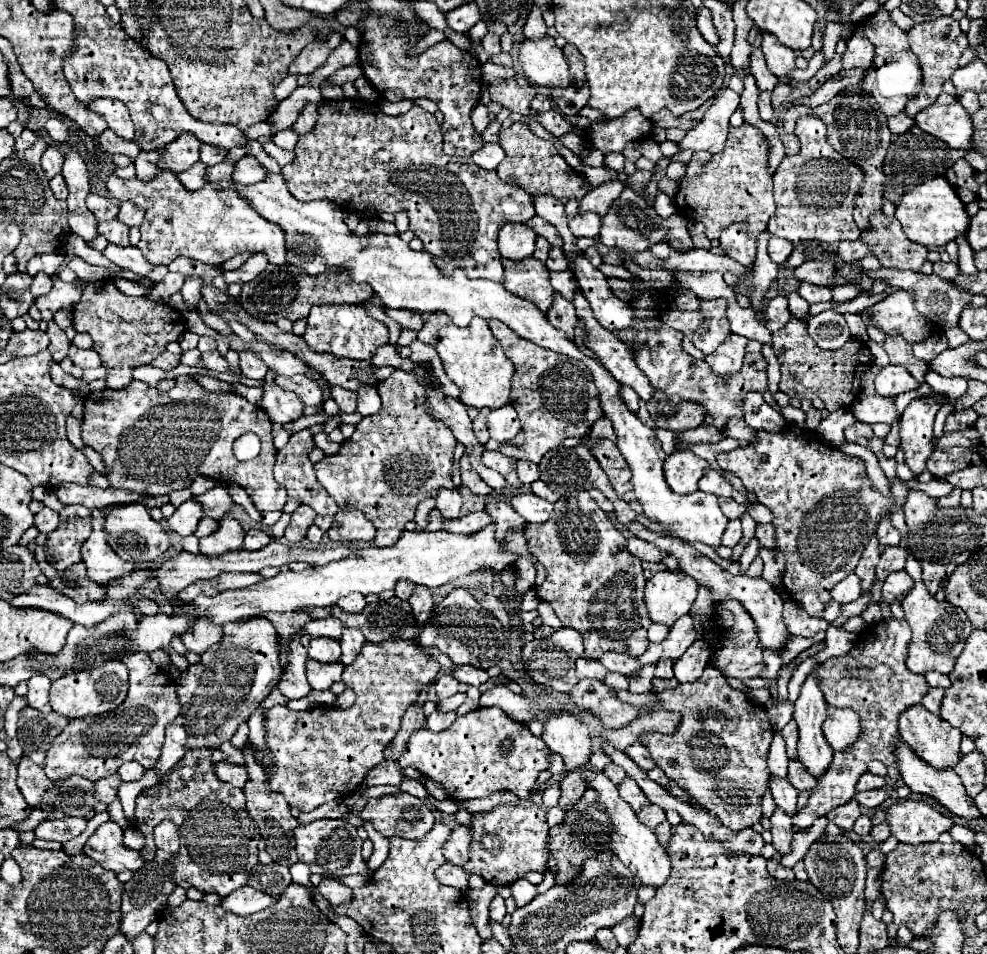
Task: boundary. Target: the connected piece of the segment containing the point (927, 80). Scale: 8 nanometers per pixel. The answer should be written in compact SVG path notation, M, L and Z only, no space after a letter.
M940 16L938 20L932 20L932 22L914 24L908 30L908 42L910 42L910 50L918 56L920 68L922 68L922 90L916 98L912 98L906 104L906 114L914 118L920 110L936 102L938 94L942 92L942 84L954 74L954 70L958 68L958 58L970 44L968 44L968 36L960 30L958 22L952 16Z

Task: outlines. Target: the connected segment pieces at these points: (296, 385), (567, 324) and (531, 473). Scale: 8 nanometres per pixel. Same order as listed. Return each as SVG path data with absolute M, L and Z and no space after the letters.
M276 376L276 384L284 390L290 390L294 394L298 394L298 398L304 404L310 406L322 406L322 390L318 388L318 384L306 376L294 376L294 378L282 378Z
M554 292L554 302L552 302L550 310L546 312L546 318L550 320L552 326L564 330L570 338L574 336L574 328L576 328L576 322L578 322L576 308L574 308L572 302L562 298L558 292Z
M518 460L518 478L522 484L532 484L540 478L540 470L538 470L538 464L532 464L532 462L522 462Z

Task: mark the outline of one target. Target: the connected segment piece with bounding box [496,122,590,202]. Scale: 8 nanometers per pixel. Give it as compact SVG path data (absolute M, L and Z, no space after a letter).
M514 122L510 128L504 128L500 132L500 146L506 152L506 158L496 168L500 180L518 184L532 196L550 194L550 196L558 198L560 202L568 202L570 198L582 200L586 196L586 192L590 190L590 182L586 180L586 176L574 172L564 162L564 158L558 154L558 150L552 146L552 142L546 142L546 140L534 136L526 124Z

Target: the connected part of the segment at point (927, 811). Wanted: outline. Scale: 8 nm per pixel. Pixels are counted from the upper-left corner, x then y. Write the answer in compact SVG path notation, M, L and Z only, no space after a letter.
M906 800L890 806L886 810L886 820L890 834L904 844L924 844L936 842L942 832L948 832L952 820L932 806L916 800Z

